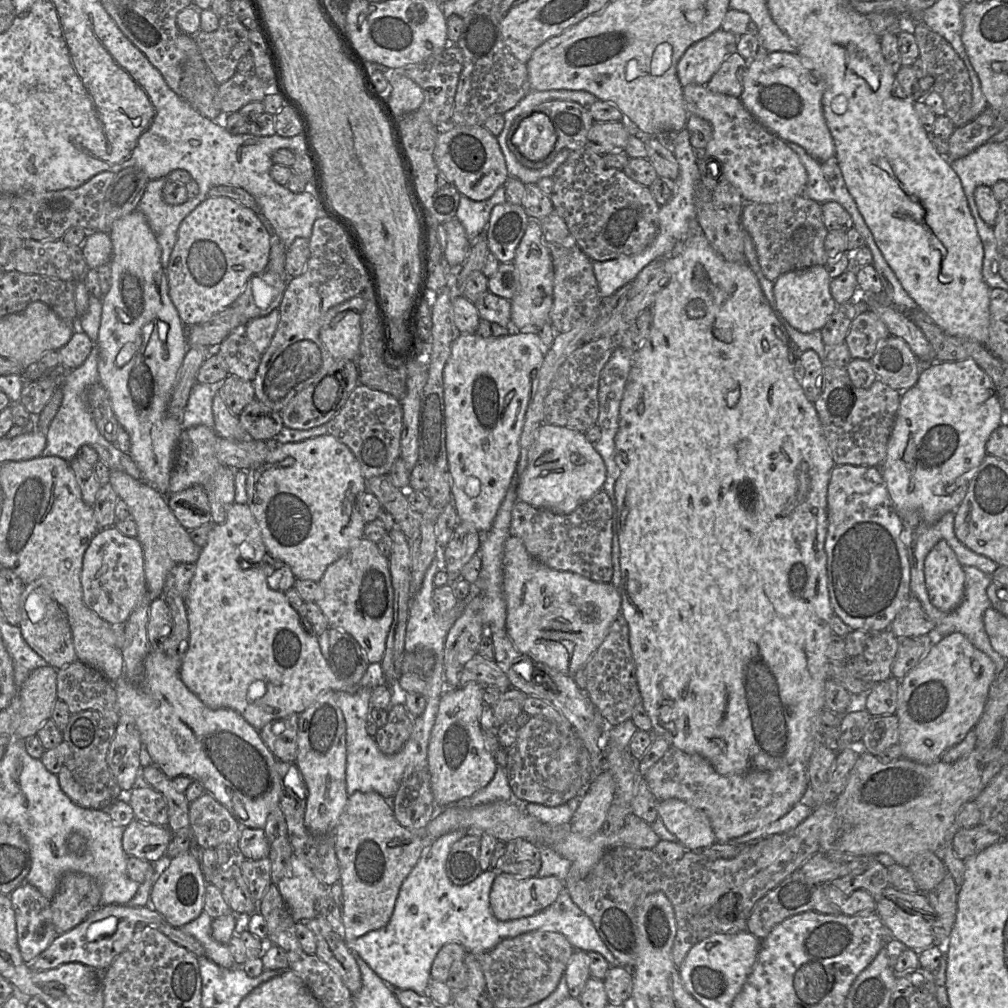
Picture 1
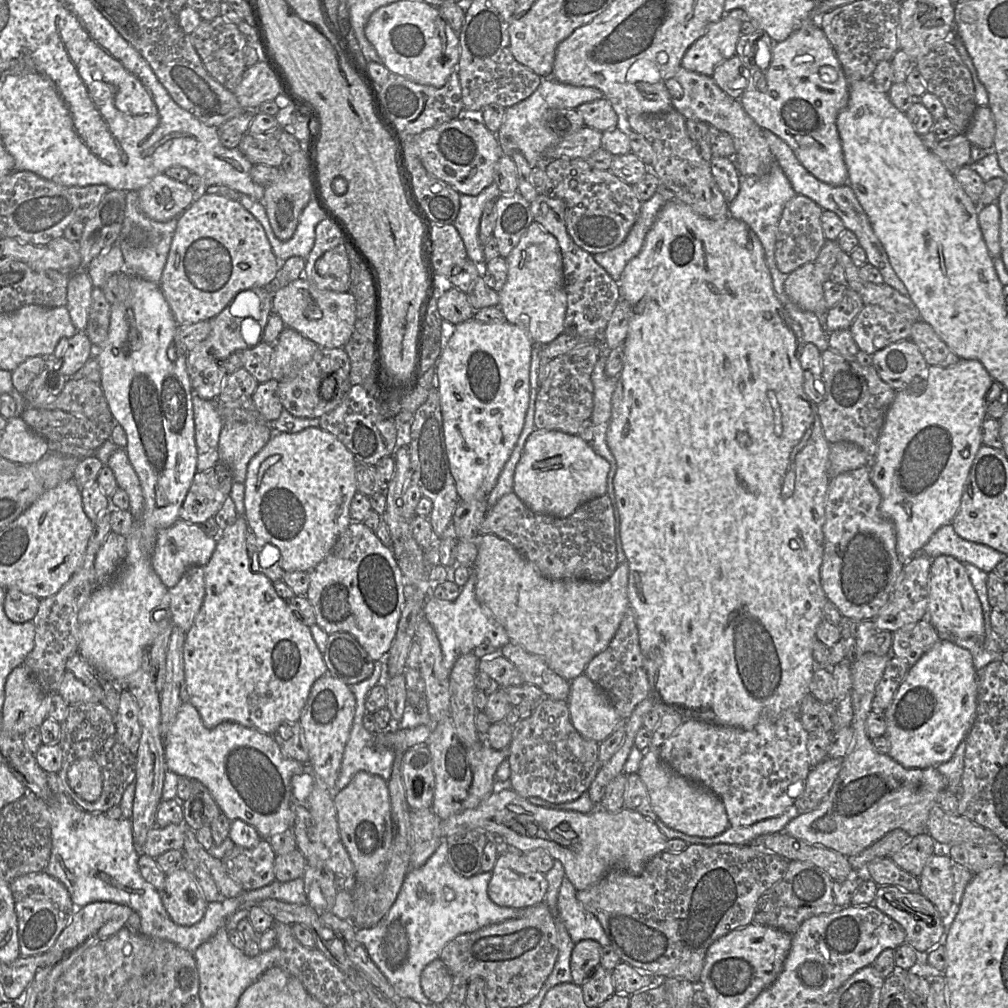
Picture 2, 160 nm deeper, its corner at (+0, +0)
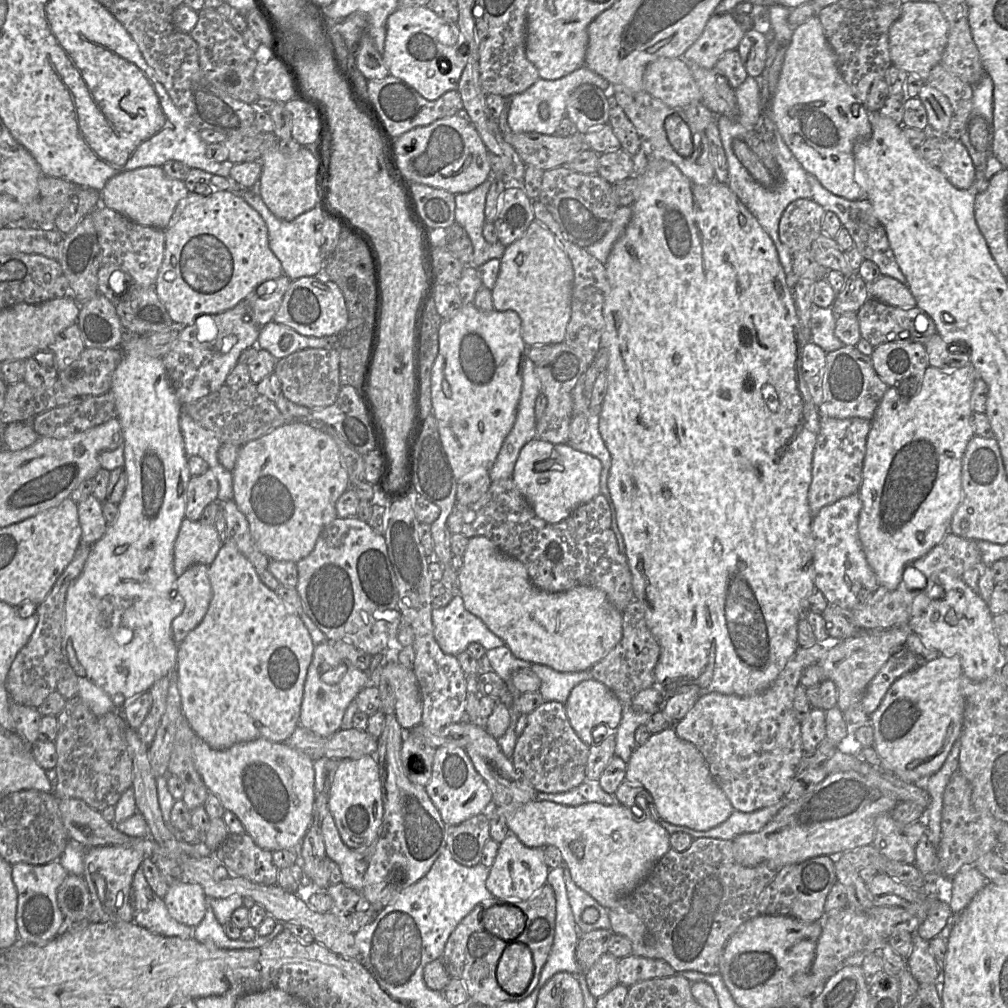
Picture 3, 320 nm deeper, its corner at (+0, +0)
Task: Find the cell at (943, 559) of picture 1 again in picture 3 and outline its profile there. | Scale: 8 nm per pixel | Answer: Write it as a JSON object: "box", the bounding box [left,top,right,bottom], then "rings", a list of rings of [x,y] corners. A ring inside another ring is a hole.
{"box":[907,572,1003,681],"rings":[[[934,572],[928,576],[927,587],[923,590],[907,589],[913,598],[912,619],[907,625],[912,633],[922,641],[946,657],[958,656],[961,661],[963,674],[973,681],[983,681],[999,670],[1002,663],[1003,649],[998,641],[993,624],[993,614],[987,603],[978,592],[973,591],[960,577],[951,576],[944,572]],[[933,583],[944,590],[944,597],[931,599],[926,592],[932,589]],[[954,610],[957,617],[955,626],[945,621],[946,613]],[[934,612],[939,612],[937,621],[932,621]]]}

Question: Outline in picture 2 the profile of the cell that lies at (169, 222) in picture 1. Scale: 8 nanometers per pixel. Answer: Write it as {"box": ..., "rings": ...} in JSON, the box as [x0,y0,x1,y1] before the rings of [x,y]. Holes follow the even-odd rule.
{"box":[119,190,179,283],"rings":[[[131,190],[127,192],[125,219],[121,231],[121,240],[119,242],[119,246],[122,249],[123,257],[125,260],[124,271],[151,282],[159,283],[168,258],[172,239],[177,227],[178,218],[179,216],[167,222],[159,222],[150,219],[142,212],[140,208],[138,191]],[[134,226],[139,226],[148,232],[149,243],[147,245],[134,246],[127,240],[127,235],[130,229]]]}

